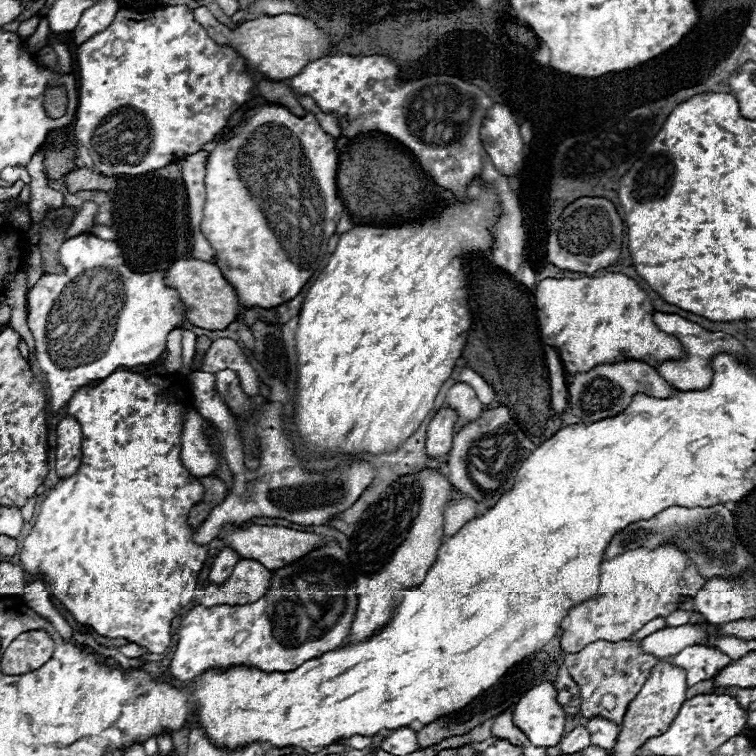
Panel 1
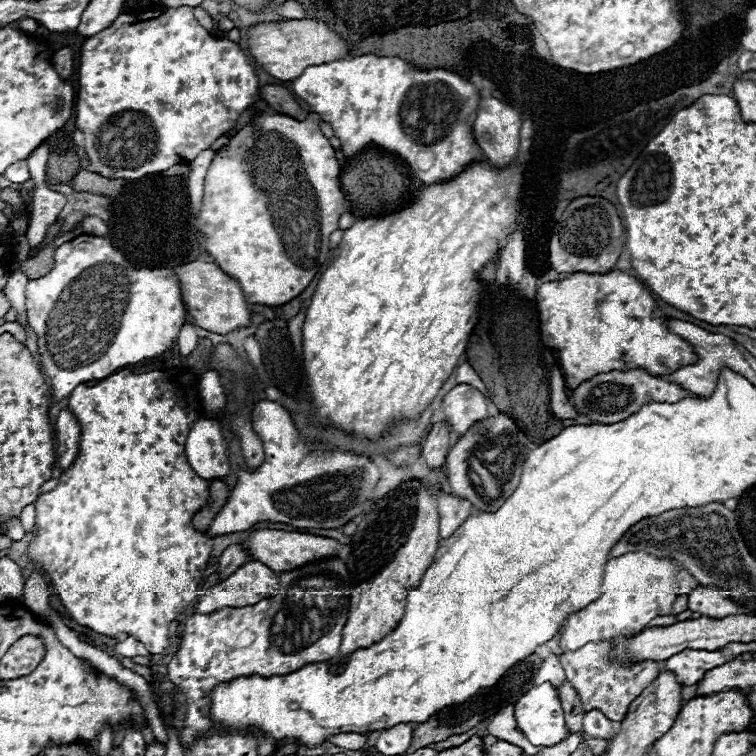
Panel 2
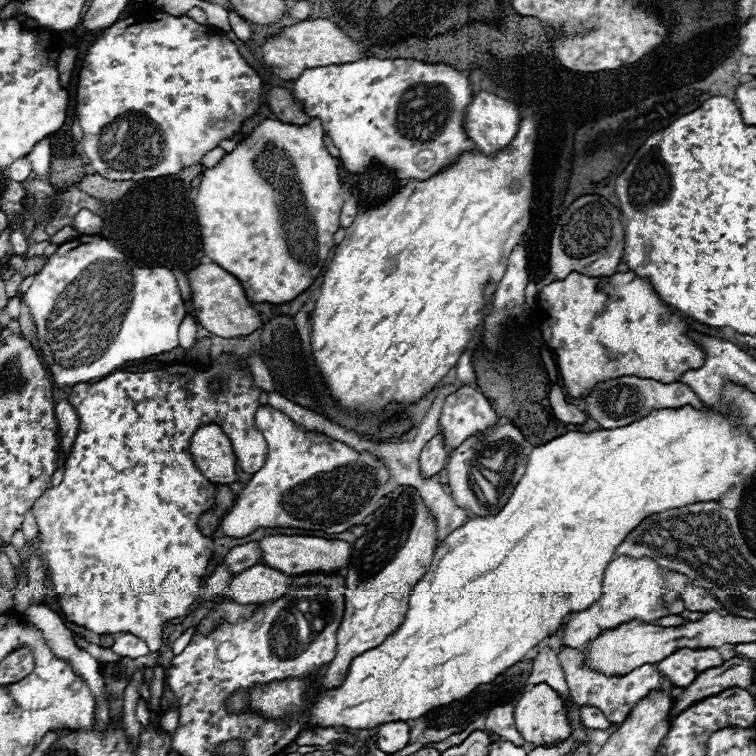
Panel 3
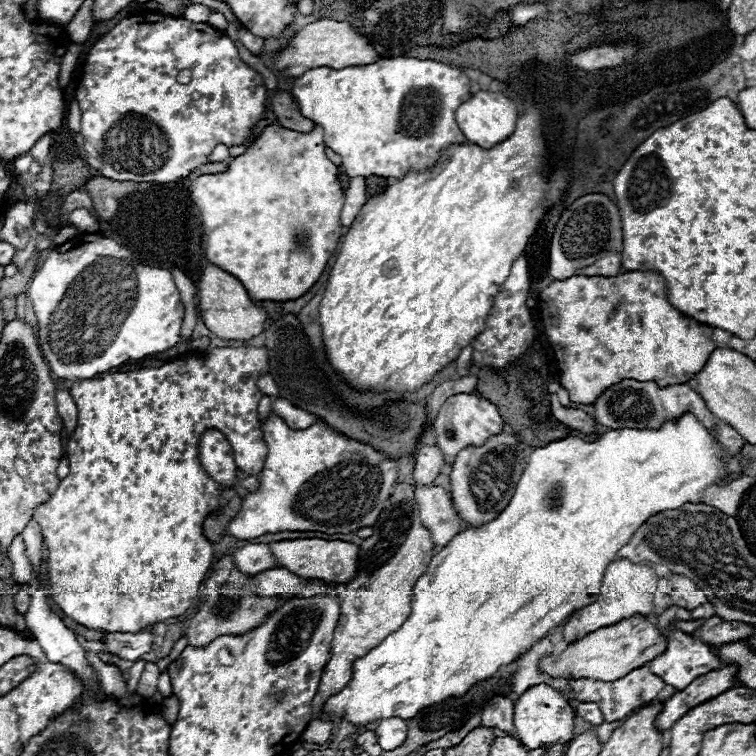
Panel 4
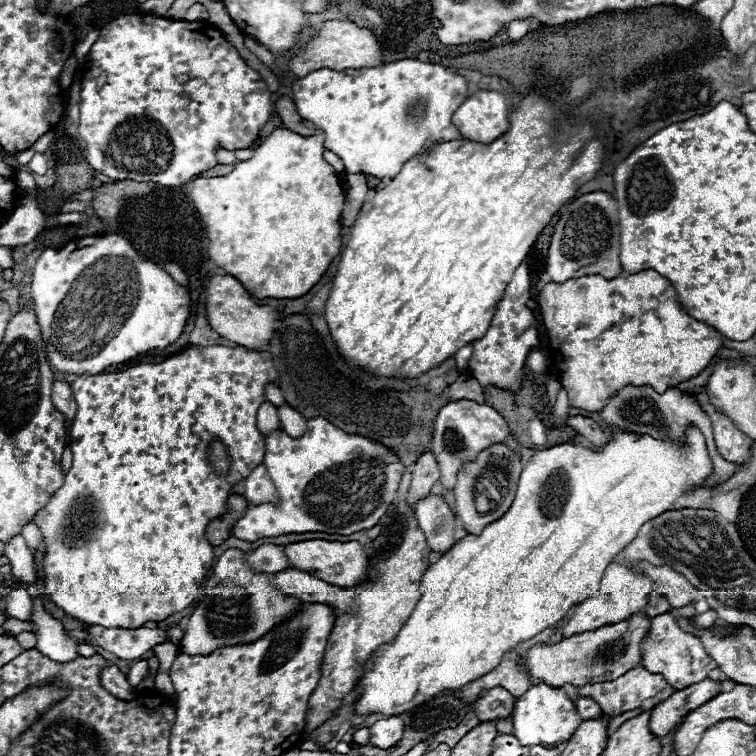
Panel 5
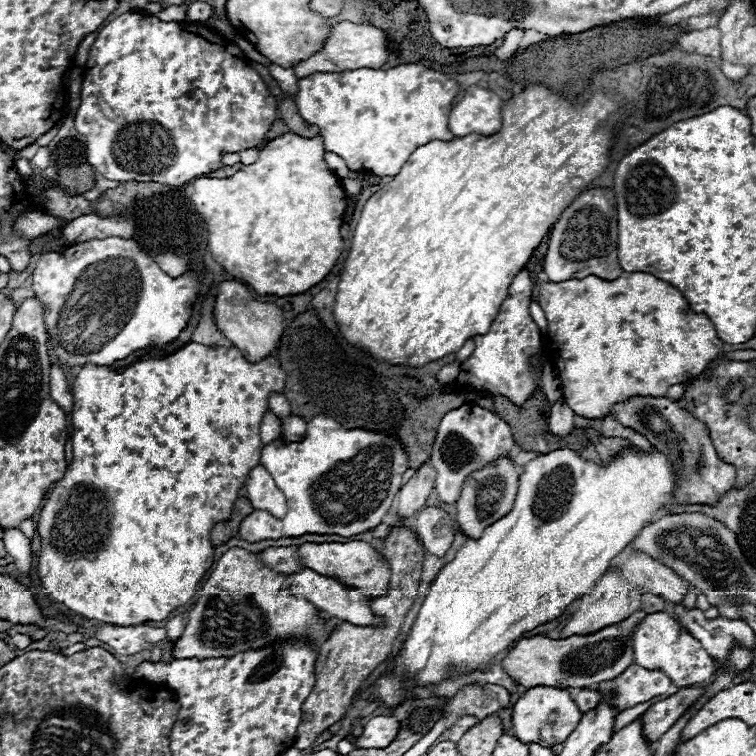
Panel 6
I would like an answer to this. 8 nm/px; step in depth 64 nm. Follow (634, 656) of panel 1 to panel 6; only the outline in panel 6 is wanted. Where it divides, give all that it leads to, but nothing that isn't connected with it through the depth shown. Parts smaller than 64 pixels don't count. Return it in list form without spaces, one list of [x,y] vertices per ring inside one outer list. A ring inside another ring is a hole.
[[[632,664],[624,674],[616,680],[606,680],[604,684],[596,684],[594,688],[600,692],[600,698],[610,706],[616,706],[620,712],[632,708],[634,704],[648,702],[654,696],[660,696],[668,690],[670,678],[660,670],[646,670],[638,664]],[[610,692],[618,692],[616,698],[608,698]]]

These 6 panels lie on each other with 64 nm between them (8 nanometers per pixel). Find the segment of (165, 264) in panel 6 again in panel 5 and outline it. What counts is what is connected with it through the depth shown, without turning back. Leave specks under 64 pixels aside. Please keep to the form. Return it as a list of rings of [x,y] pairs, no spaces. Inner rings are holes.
[[[170,262],[170,264],[164,266],[164,270],[166,270],[180,286],[188,286],[188,276],[184,274],[184,270],[182,270],[178,264],[172,264],[172,262]]]

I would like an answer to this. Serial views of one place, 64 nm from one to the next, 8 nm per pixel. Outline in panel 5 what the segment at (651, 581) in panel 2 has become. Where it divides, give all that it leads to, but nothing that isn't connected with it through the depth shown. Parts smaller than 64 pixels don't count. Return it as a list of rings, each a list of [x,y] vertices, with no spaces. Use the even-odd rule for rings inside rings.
[[[612,562],[600,582],[600,588],[596,592],[594,598],[582,602],[580,606],[574,608],[568,624],[564,626],[564,638],[580,634],[580,632],[588,632],[588,630],[596,630],[600,626],[608,626],[608,624],[616,624],[620,620],[630,618],[636,612],[644,612],[648,608],[648,598],[652,594],[654,586],[648,580],[648,576],[638,574],[636,570],[628,568],[628,566],[620,566],[616,562]]]

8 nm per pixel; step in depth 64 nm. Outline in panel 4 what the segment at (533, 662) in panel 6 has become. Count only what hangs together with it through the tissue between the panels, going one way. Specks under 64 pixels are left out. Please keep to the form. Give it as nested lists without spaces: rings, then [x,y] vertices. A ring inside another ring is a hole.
[[[632,616],[628,620],[622,620],[614,626],[600,628],[574,646],[568,646],[560,656],[544,658],[542,670],[550,676],[574,676],[574,678],[596,678],[596,680],[618,680],[632,672],[634,668],[640,668],[666,652],[668,638],[644,616]]]

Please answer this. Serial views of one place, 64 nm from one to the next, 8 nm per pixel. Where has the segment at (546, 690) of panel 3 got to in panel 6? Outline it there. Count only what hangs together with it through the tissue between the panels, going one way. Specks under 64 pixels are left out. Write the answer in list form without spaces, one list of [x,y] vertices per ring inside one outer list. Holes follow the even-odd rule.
[[[536,686],[526,690],[518,702],[512,706],[512,734],[522,744],[544,744],[548,748],[562,744],[578,726],[582,714],[576,708],[576,702],[570,698],[568,690],[552,688],[552,686]]]

